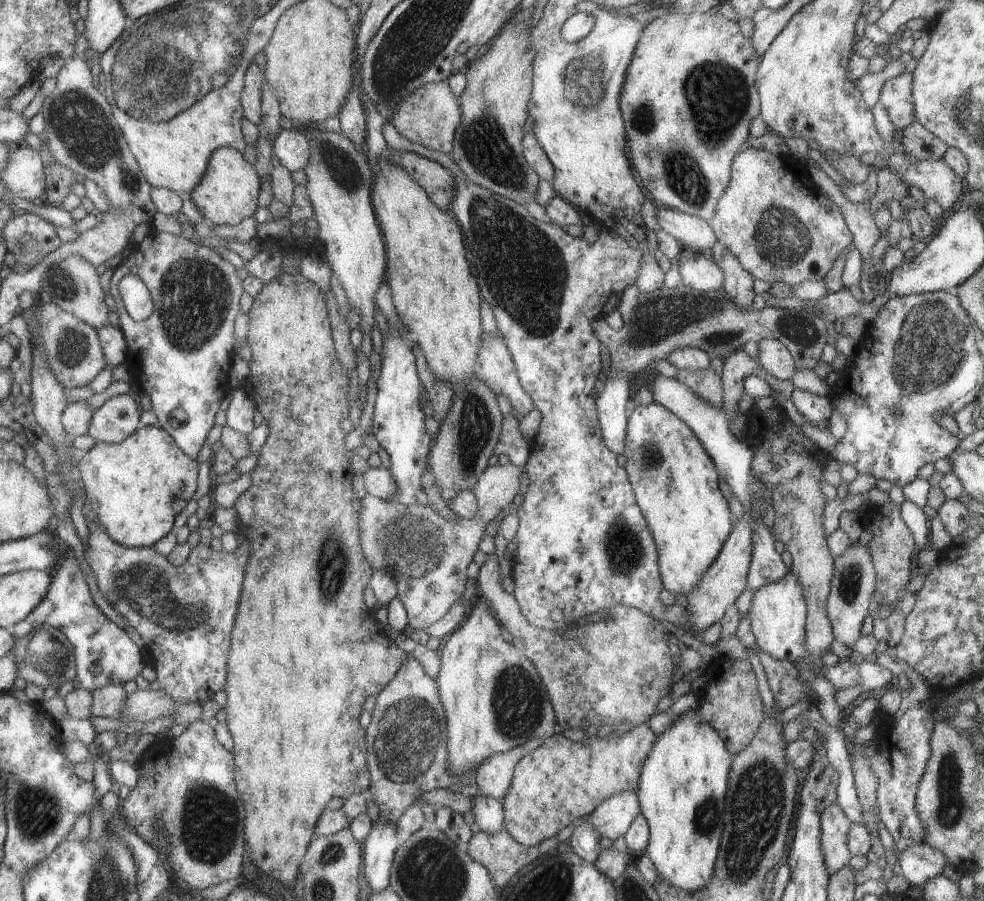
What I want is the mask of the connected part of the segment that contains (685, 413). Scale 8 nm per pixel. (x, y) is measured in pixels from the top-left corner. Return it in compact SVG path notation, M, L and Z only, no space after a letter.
M662 374L655 376L650 391L656 403L677 416L681 422L684 422L693 431L693 434L699 439L709 458L713 461L719 476L723 478L723 482L729 487L733 496L739 500L739 504L745 512L751 504L748 484L753 477L753 474L751 474L753 450L747 446L745 440L737 440L729 432L729 425L727 418L725 418L725 406L721 406L721 408L711 406L711 402L699 398L695 392L691 392L687 386L681 384L675 377L665 377Z

